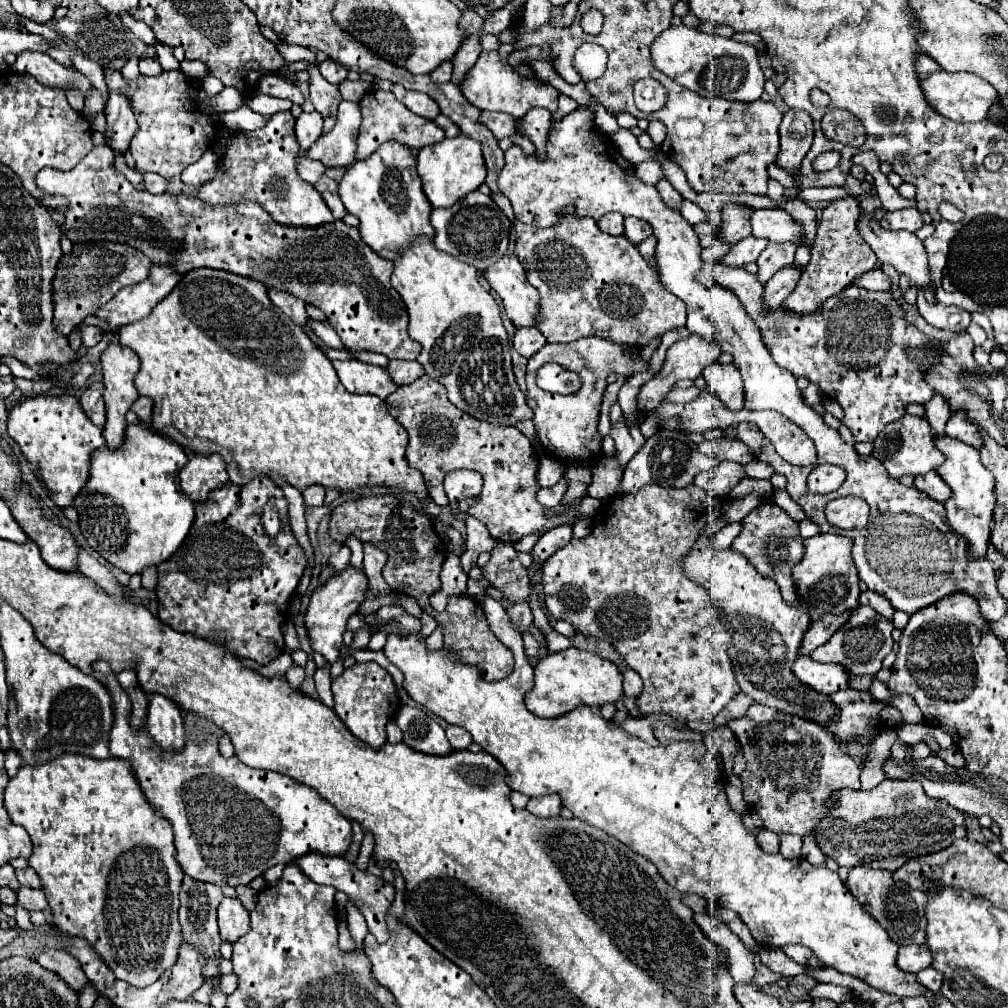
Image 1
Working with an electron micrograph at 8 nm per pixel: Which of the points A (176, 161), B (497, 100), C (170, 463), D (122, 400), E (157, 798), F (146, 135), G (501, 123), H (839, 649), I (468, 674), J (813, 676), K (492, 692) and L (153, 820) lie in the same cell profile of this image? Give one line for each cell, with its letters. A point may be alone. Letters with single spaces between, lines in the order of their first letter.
A F
B
C
D
E
G
H
I K
J
L

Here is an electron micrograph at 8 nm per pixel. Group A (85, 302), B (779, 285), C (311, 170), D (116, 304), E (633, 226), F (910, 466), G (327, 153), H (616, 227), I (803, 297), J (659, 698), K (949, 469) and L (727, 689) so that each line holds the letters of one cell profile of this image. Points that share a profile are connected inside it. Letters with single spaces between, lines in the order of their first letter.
A
B
C
D
E
F
G
H
I
J L
K

